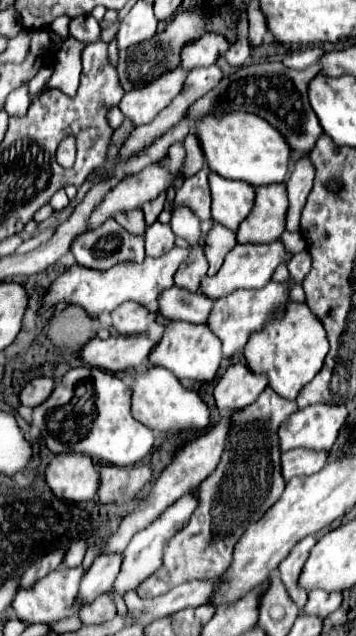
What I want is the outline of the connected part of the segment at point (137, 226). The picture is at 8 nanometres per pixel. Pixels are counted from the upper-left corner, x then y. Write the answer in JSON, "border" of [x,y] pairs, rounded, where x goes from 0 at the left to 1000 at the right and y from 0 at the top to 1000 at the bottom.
{"border":[[[365,332],[365,335],[331,338],[326,347],[331,347],[360,366],[376,366],[376,369],[404,369],[404,363],[410,363],[410,351],[404,351],[404,335],[399,335],[399,332]]]}

